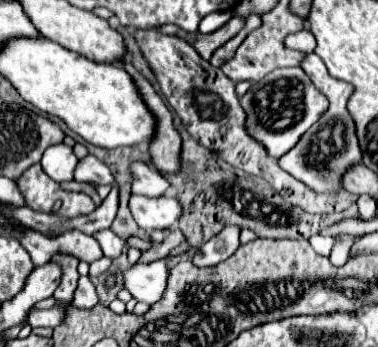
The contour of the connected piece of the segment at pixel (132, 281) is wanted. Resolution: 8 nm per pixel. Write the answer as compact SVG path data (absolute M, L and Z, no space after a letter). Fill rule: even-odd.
M167 258L151 264L135 264L123 272L123 288L131 292L137 302L155 304L167 286L169 264Z

